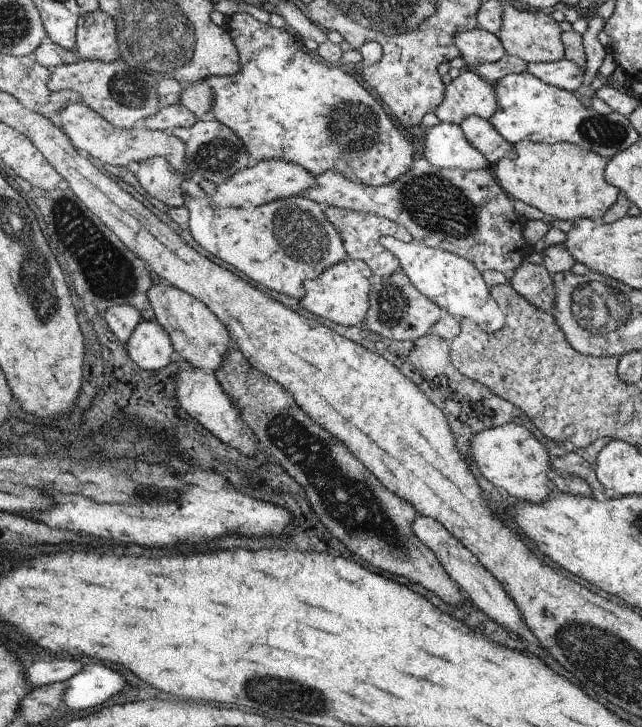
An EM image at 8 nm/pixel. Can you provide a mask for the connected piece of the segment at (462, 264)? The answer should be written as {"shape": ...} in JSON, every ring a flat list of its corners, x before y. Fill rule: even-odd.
{"shape":[[383,236,380,242,398,257,400,268,408,275,411,283,446,313,459,320,469,318,488,333,498,332,504,326,505,312,499,307,497,300,492,298,491,290,482,279,482,273,469,260,416,240,405,243,392,236]]}

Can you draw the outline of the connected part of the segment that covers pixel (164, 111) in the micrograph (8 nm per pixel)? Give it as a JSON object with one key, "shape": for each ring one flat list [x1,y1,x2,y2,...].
{"shape":[[163,104,161,110,144,120,141,126,152,130,172,132,178,127,191,127,196,124,197,120,195,114,182,104,170,106]]}

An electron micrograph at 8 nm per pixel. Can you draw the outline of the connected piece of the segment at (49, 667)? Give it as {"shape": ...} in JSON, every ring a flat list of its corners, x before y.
{"shape":[[54,658,50,662,36,662,30,668,30,684,44,686,50,683,63,683,82,670,80,660]]}

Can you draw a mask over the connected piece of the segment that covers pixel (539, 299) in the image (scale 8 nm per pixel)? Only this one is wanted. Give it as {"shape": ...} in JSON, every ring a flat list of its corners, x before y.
{"shape":[[522,263,508,284,540,310,548,312,553,307,555,288,543,264]]}

